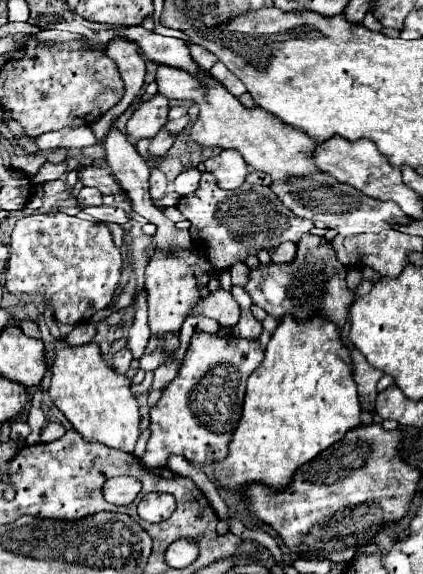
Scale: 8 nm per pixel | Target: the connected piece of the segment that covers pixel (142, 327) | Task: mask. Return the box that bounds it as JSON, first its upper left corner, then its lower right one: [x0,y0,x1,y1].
[128,291,150,359]

